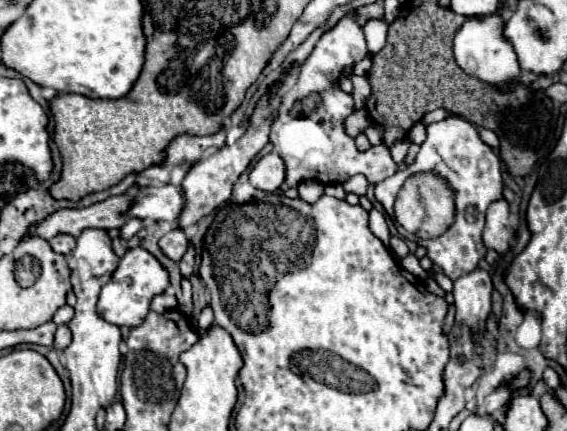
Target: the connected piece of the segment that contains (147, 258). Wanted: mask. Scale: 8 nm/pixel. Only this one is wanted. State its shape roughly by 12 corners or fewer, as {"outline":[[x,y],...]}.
{"outline":[[128,249],[102,287],[98,313],[122,327],[144,323],[168,271]]}

